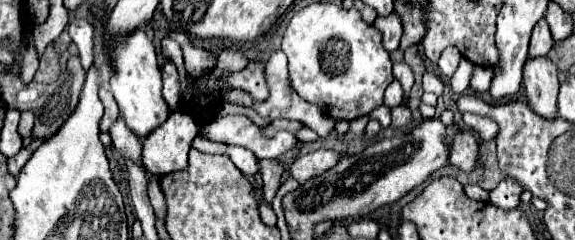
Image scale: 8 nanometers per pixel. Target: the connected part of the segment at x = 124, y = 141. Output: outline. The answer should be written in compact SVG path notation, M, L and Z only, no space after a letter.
M119 117L115 127L111 127L111 139L113 139L113 147L123 155L127 153L127 157L135 157L135 161L139 161L139 165L143 165L143 143L127 129L127 125L123 123L123 119Z

